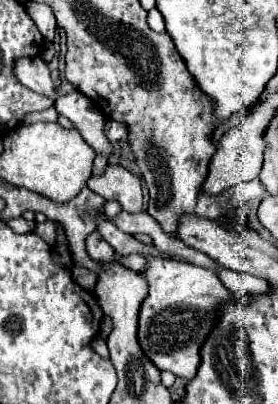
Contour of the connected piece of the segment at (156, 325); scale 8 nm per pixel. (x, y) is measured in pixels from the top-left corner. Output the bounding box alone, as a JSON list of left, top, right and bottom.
[139,259,249,379]

